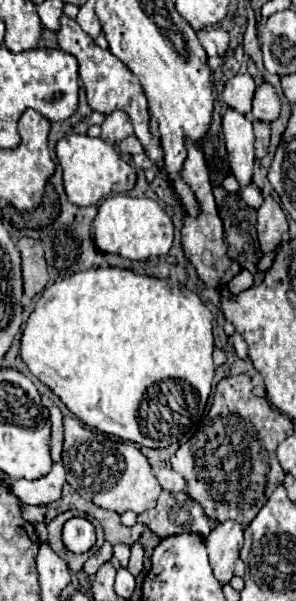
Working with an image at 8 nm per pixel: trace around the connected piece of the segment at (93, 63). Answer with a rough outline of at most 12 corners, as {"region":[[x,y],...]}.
{"region":[[60,18],[58,44],[78,58],[90,108],[124,110],[168,180],[148,128],[138,78],[78,22]]}

